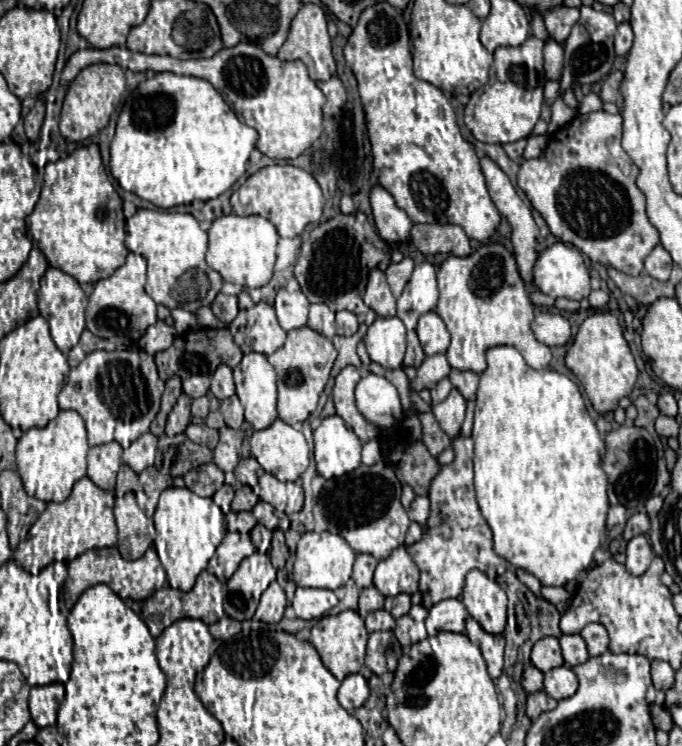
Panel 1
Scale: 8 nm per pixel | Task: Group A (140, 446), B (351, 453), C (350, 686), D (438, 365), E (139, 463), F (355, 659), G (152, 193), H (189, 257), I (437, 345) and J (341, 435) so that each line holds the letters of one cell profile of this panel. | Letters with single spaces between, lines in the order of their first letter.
A E
B J
C
D
F
G
H
I

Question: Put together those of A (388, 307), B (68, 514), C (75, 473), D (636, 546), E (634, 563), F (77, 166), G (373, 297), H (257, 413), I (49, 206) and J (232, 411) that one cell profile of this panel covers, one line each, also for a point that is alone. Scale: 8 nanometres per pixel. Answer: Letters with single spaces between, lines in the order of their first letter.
A G
B
C
D E
F I
H
J

